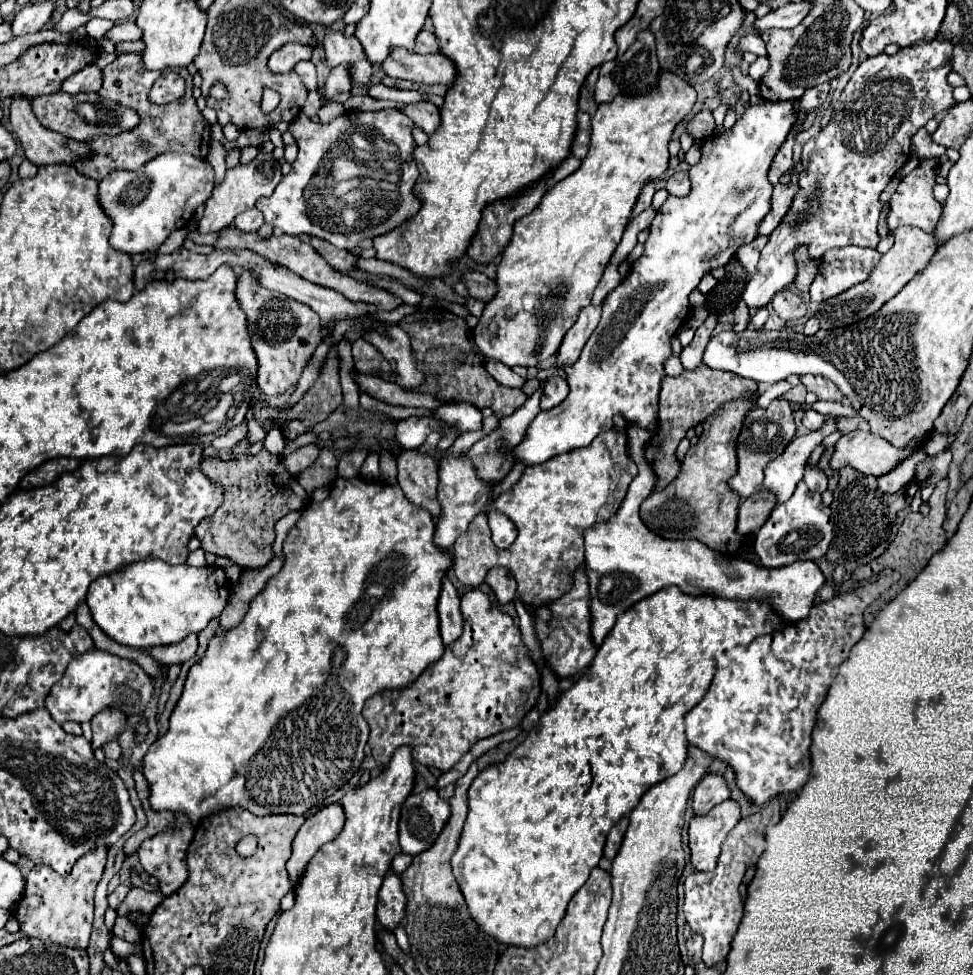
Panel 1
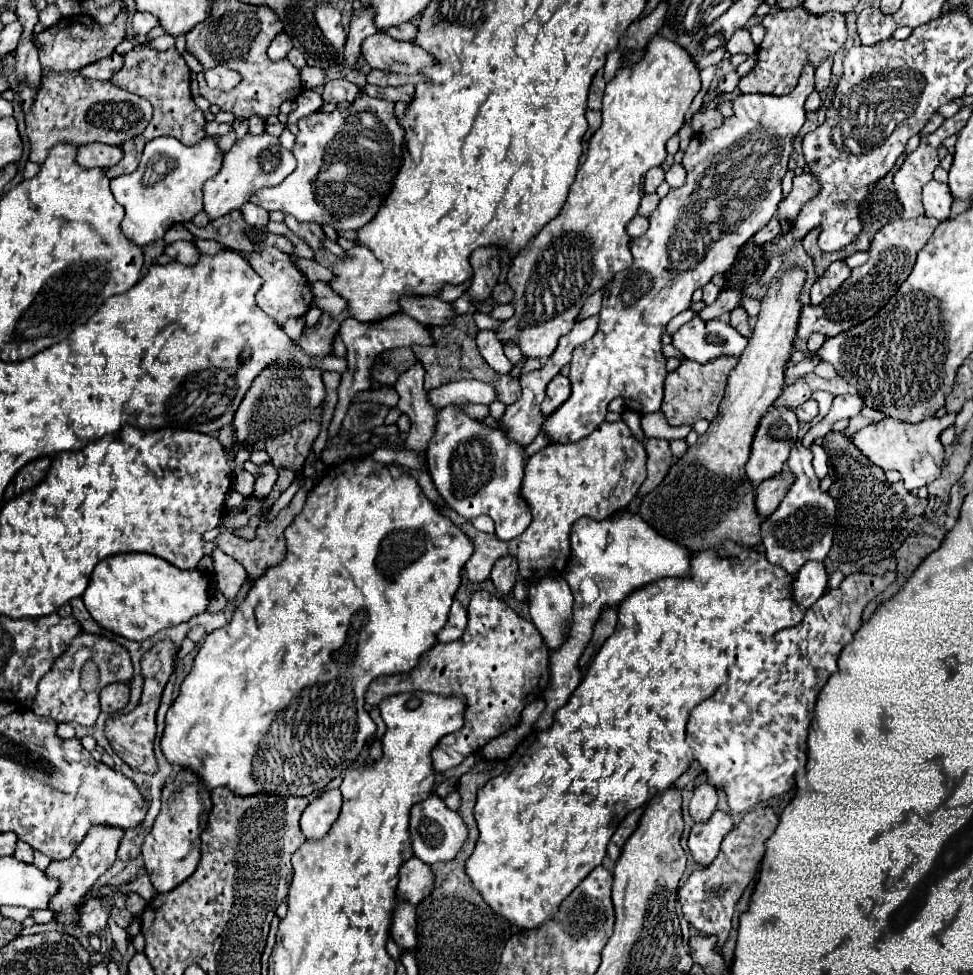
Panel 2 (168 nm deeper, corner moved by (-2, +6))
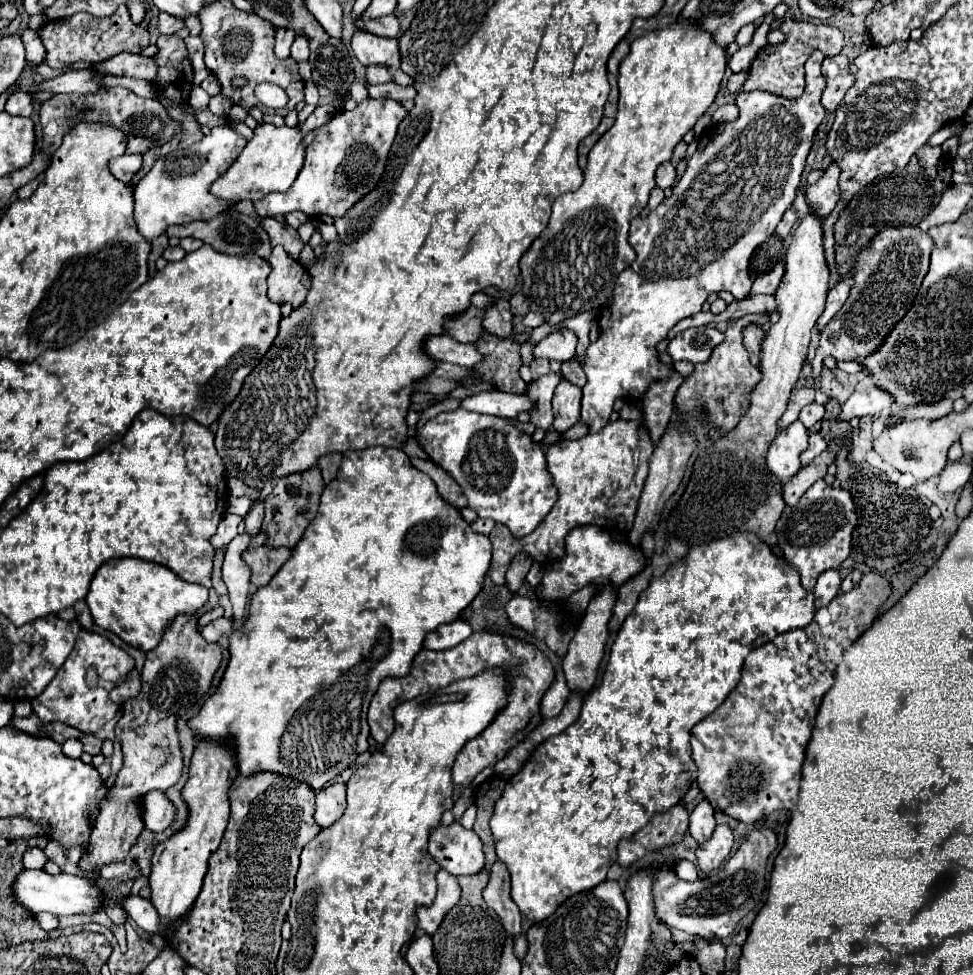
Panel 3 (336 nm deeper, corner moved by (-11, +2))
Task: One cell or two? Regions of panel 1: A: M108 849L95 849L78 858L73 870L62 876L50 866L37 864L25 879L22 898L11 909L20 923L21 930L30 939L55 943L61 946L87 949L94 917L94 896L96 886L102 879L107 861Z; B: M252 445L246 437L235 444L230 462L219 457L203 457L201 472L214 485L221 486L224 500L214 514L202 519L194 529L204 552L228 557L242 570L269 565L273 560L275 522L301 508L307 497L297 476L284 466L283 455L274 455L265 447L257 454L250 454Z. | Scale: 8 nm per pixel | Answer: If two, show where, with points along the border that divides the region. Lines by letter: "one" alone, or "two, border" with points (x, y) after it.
A: one
B: one

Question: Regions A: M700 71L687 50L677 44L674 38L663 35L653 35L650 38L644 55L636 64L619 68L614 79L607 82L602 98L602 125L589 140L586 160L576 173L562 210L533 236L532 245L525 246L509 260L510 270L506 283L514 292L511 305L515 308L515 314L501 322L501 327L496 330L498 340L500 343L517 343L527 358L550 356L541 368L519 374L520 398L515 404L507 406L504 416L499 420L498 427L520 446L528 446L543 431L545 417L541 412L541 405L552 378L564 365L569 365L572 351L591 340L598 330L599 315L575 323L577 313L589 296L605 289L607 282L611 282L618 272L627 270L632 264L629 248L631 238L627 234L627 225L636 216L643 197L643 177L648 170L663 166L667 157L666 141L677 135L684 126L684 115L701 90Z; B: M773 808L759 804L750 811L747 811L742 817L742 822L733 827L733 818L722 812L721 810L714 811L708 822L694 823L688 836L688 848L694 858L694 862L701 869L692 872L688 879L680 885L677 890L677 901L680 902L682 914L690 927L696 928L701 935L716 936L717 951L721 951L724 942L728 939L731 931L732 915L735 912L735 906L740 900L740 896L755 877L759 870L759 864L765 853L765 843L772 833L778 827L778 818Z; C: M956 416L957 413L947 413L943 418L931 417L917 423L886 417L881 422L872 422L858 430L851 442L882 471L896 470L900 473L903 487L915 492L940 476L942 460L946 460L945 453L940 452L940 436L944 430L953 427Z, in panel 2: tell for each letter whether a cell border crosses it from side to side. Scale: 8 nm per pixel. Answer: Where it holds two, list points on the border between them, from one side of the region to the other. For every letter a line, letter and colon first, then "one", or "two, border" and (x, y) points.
A: two, border (575, 323), (569, 332), (558, 342), (550, 356)
B: two, border (732, 826), (723, 838), (715, 857), (710, 863), (701, 867)
C: one

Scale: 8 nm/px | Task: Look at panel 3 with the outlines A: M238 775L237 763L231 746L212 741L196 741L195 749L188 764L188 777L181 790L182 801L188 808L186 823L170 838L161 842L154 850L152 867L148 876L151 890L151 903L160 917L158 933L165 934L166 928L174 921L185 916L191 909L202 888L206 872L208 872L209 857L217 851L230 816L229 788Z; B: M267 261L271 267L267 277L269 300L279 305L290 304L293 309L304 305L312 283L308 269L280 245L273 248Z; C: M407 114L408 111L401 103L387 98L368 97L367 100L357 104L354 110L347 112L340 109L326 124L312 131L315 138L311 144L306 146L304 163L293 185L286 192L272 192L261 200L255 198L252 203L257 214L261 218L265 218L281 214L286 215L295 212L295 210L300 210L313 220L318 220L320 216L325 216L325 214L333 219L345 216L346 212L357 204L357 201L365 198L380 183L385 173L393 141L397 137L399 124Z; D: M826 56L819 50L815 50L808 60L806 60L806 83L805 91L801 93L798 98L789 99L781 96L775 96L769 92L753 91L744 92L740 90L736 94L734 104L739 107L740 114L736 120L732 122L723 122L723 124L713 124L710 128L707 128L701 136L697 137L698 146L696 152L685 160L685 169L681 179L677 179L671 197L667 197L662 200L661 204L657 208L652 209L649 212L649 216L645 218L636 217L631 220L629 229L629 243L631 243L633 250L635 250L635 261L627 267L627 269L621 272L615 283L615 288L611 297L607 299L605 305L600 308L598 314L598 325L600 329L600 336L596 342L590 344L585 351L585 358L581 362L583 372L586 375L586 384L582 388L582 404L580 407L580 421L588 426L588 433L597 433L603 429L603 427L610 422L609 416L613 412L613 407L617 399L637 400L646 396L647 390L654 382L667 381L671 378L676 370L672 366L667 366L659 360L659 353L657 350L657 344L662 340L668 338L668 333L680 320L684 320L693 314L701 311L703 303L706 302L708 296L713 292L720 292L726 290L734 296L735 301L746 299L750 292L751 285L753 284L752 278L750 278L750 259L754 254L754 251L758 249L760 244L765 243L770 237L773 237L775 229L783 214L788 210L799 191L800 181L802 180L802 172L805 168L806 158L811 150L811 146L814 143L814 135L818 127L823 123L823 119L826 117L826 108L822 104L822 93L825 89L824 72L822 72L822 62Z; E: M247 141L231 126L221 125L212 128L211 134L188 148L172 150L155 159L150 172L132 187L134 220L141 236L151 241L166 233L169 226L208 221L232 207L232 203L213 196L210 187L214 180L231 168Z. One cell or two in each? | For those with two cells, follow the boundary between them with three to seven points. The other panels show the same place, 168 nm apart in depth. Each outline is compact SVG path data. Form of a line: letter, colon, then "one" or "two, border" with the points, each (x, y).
A: one
B: one
C: one
D: one
E: one

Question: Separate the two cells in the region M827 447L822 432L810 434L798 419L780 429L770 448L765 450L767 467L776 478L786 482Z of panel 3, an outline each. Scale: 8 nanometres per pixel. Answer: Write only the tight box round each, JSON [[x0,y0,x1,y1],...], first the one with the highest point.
[[765,419,809,481],[800,432,828,467]]

